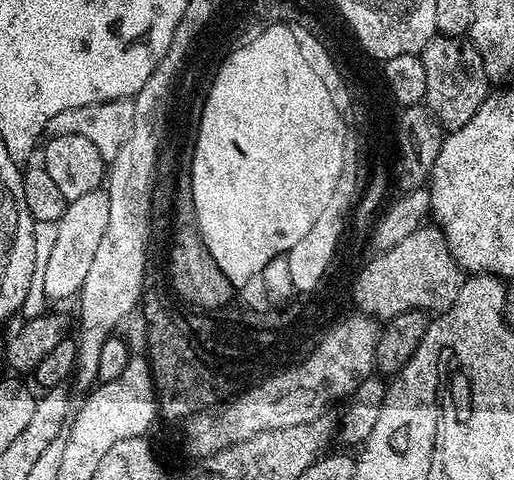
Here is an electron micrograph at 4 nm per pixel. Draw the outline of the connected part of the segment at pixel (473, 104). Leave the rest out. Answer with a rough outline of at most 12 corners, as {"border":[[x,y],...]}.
{"border":[[463,37],[419,53],[423,105],[445,131],[482,108],[490,79]]}

